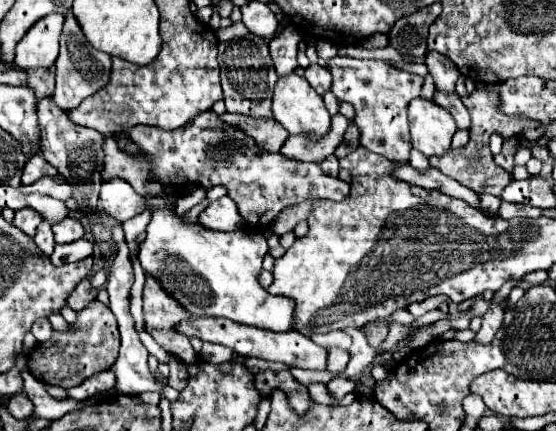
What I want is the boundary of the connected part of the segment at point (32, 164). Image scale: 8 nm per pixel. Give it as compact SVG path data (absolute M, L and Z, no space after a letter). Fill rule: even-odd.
M37 154L37 156L29 158L23 168L23 184L33 184L43 176L55 176L55 174L57 174L57 170L49 162L45 162L41 154Z

